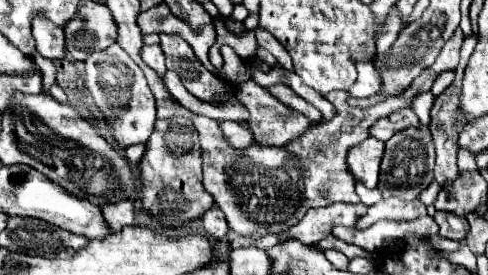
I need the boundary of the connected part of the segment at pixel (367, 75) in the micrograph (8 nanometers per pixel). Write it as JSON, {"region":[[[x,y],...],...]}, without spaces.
{"region":[[[357,63],[359,77],[355,85],[349,89],[351,97],[371,97],[383,89],[383,79],[379,71],[375,71],[373,63]]]}

